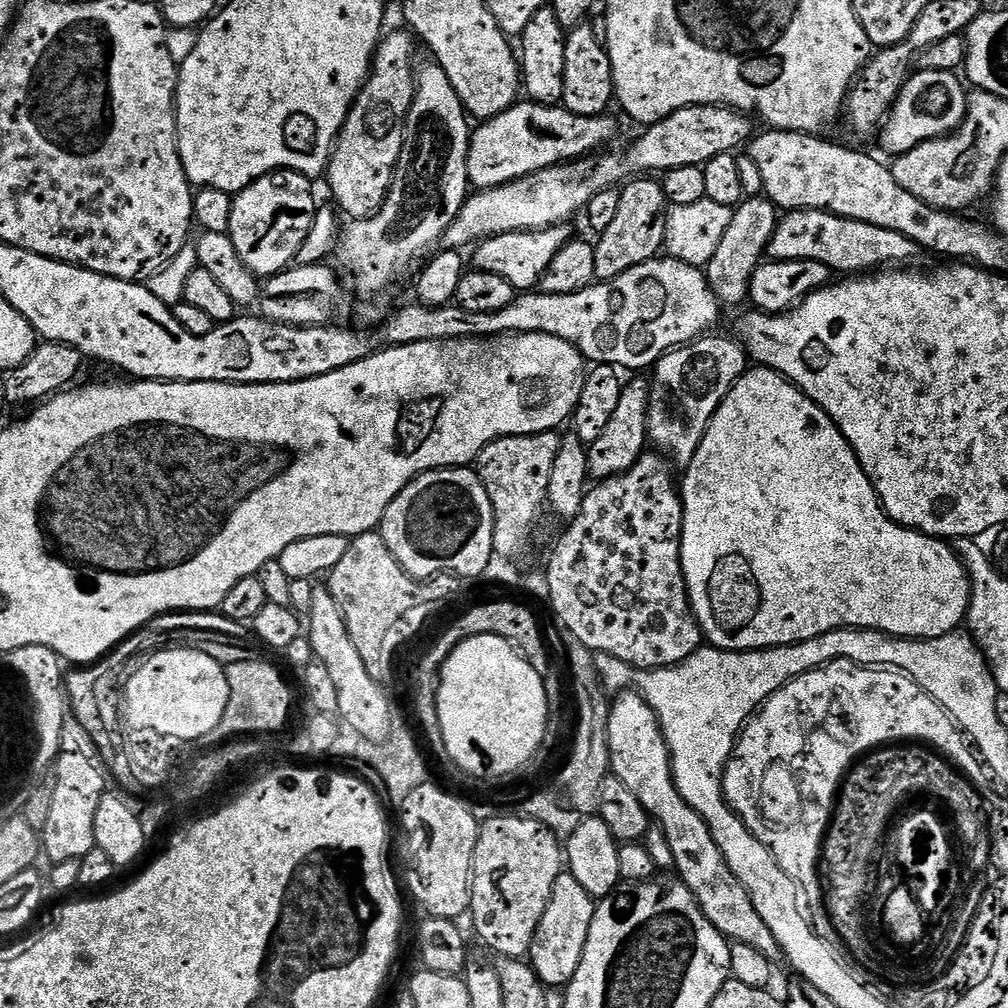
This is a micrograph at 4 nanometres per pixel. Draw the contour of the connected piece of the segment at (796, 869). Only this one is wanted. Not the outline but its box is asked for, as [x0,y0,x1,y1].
[722,662,986,889]

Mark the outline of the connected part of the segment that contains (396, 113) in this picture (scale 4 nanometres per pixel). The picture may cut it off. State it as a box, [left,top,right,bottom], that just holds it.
[328,31,418,221]

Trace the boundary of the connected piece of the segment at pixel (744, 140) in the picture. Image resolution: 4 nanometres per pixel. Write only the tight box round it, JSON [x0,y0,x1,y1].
[439,104,754,250]

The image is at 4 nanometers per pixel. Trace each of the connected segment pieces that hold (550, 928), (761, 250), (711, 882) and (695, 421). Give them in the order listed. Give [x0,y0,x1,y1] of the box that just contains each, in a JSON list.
[[530,870,597,989],[706,195,777,305],[608,690,779,961],[648,334,750,466]]

